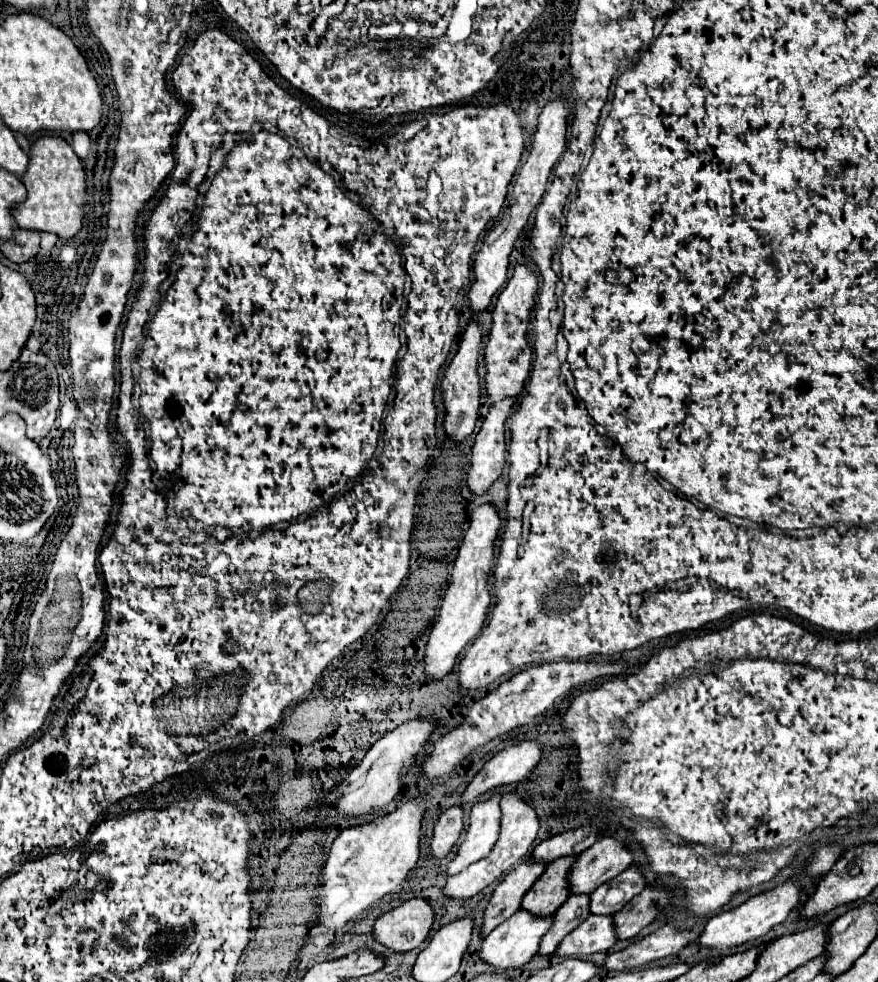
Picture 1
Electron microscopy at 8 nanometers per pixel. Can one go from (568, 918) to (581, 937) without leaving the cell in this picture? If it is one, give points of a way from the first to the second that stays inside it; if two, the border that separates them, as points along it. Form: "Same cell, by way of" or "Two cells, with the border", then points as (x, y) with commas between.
Two cells, with the border (552, 954), (557, 945), (562, 941), (562, 938), (571, 933), (573, 929), (576, 929), (590, 914)

